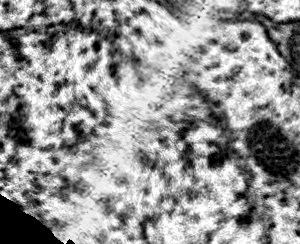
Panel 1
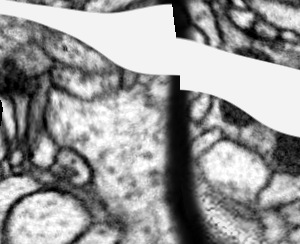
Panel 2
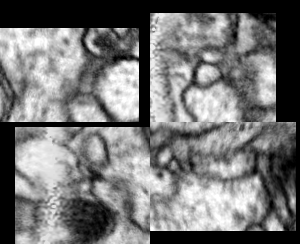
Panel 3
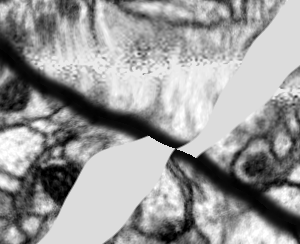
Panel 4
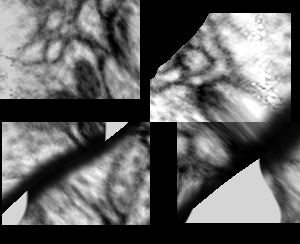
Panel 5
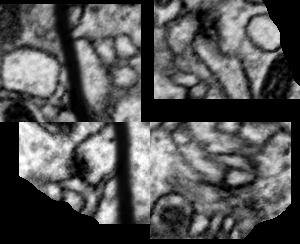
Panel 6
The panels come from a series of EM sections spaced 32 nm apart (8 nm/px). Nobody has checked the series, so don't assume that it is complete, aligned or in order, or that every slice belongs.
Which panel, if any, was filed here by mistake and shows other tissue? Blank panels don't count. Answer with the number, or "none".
1

